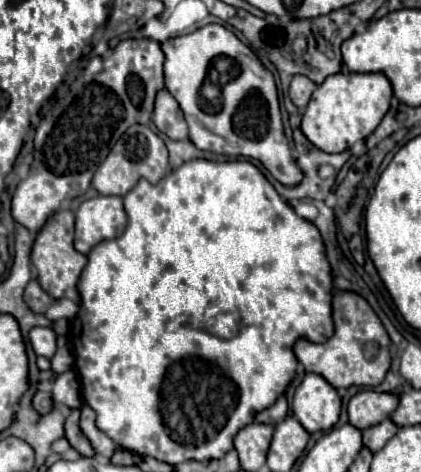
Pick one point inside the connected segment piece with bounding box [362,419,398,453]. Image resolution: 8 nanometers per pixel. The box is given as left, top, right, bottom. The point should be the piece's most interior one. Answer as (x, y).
(375, 438)

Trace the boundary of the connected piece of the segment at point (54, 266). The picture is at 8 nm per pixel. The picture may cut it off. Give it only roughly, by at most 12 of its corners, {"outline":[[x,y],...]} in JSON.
{"outline":[[74,213],[40,229],[30,261],[48,295],[78,303],[86,255],[74,251]]}

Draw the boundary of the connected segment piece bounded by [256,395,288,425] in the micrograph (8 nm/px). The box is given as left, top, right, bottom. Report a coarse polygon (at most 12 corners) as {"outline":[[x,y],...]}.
{"outline":[[285,395],[256,415],[258,423],[276,425],[288,413]]}

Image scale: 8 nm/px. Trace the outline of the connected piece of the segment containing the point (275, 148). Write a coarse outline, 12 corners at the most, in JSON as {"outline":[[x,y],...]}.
{"outline":[[224,25],[166,39],[190,141],[302,183],[274,75]]}

